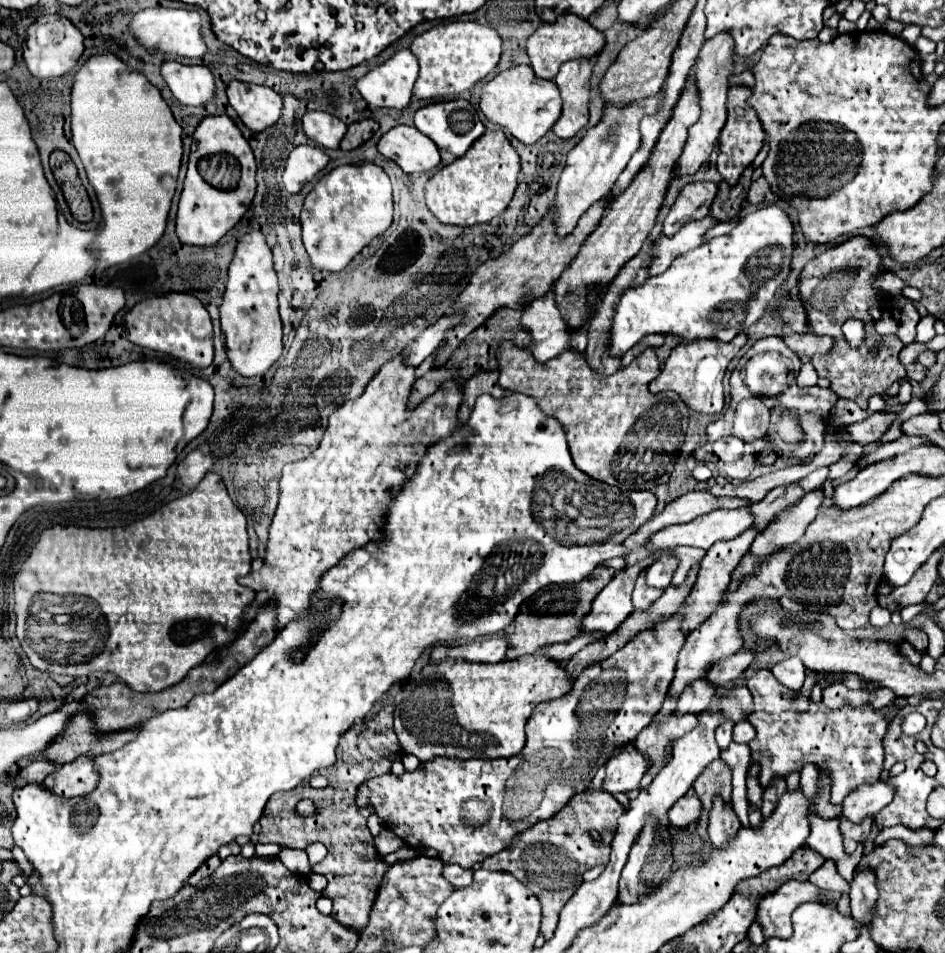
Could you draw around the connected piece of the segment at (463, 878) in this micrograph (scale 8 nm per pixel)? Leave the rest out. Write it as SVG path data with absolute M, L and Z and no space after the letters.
M444 865L444 877L454 889L462 889L462 887L470 885L472 871L470 869L462 869L460 865Z

